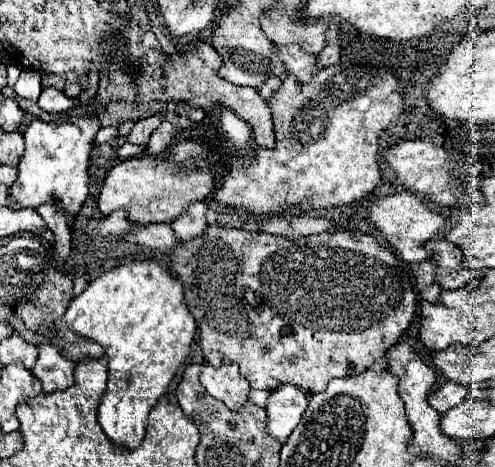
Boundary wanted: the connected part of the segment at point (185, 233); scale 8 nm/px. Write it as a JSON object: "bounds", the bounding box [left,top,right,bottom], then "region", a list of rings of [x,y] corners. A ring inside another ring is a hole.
{"bounds":[169,201,207,241],"region":[[[195,201],[187,207],[183,217],[177,217],[175,221],[171,221],[169,225],[175,237],[179,237],[181,241],[189,241],[191,237],[201,235],[205,231],[205,209],[207,205],[203,201]]]}

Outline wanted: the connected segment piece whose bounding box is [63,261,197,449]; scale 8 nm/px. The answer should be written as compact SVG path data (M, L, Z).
M155 261L125 263L121 267L105 271L101 277L91 281L89 287L69 303L63 319L73 329L73 333L87 337L103 347L109 365L109 381L99 403L99 425L103 427L111 443L125 449L135 449L145 437L149 411L163 397L171 379L187 359L195 337L197 325L193 315L189 313L181 281L171 277Z

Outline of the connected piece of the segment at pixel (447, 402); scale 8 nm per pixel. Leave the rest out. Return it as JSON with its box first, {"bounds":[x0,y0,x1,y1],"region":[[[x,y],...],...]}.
{"bounds":[427,383,467,413],"region":[[[445,383],[443,387],[439,387],[433,395],[427,397],[429,405],[437,411],[437,413],[447,413],[451,407],[463,403],[467,397],[467,387],[459,385],[459,383]]]}

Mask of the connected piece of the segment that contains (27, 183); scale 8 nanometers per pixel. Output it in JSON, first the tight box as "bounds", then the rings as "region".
{"bounds":[9,117,101,229],"region":[[[69,117],[51,123],[33,119],[25,129],[25,153],[17,165],[17,179],[9,187],[9,209],[37,209],[39,205],[53,199],[71,217],[73,229],[75,217],[87,199],[89,153],[99,127],[101,125],[95,117]]]}

